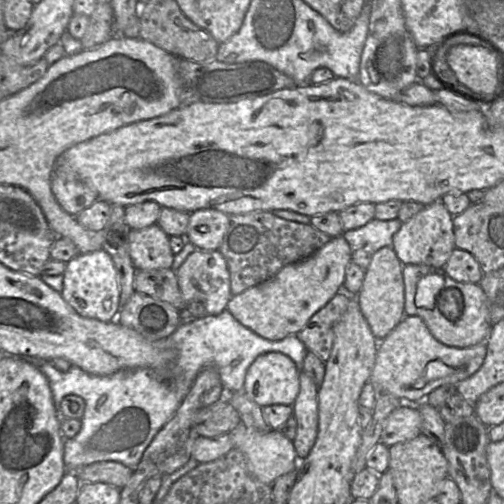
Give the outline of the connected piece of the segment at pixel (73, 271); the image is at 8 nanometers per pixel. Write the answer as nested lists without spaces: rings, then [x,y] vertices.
[[[103,249],[78,254],[66,263],[61,296],[82,317],[111,322],[120,307],[120,290],[117,273],[110,255]]]

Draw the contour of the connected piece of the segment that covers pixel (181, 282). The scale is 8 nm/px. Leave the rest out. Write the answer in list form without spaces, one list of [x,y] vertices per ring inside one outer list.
[[[195,249],[175,271],[178,287],[185,303],[199,301],[203,303],[208,315],[223,312],[232,297],[227,263],[219,250]]]

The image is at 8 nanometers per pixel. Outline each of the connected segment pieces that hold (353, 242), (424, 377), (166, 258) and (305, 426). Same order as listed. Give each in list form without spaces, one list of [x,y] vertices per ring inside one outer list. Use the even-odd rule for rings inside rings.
[[[373,218],[364,226],[344,231],[342,236],[354,249],[362,248],[370,254],[374,254],[381,248],[392,247],[393,236],[401,228],[402,222],[394,220],[378,220]]]
[[[405,315],[391,333],[379,341],[369,382],[378,393],[391,394],[403,403],[421,403],[441,385],[457,384],[473,375],[482,366],[486,353],[486,342],[466,348],[449,347],[431,334],[422,318]]]
[[[156,224],[128,234],[129,255],[136,270],[158,270],[172,267],[174,254],[169,236]]]
[[[304,372],[299,373],[299,393],[292,405],[297,420],[293,440],[298,460],[305,459],[315,444],[318,433],[318,386]]]

